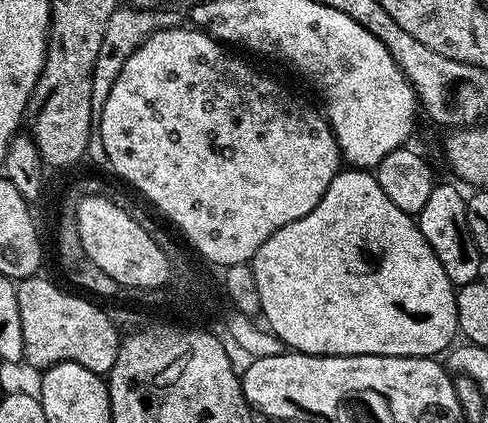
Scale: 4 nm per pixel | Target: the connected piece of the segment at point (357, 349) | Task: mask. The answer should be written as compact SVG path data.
M344 168L330 180L330 188L322 196L322 200L302 220L294 220L286 224L286 228L278 228L262 248L252 258L250 263L254 279L257 280L258 296L261 297L259 313L264 316L267 329L277 334L285 347L302 354L323 354L339 356L341 354L381 354L391 358L431 358L440 356L453 345L452 337L457 337L456 324L456 290L446 276L442 264L434 256L430 244L422 236L417 219L408 214L378 184L375 173L364 168Z

